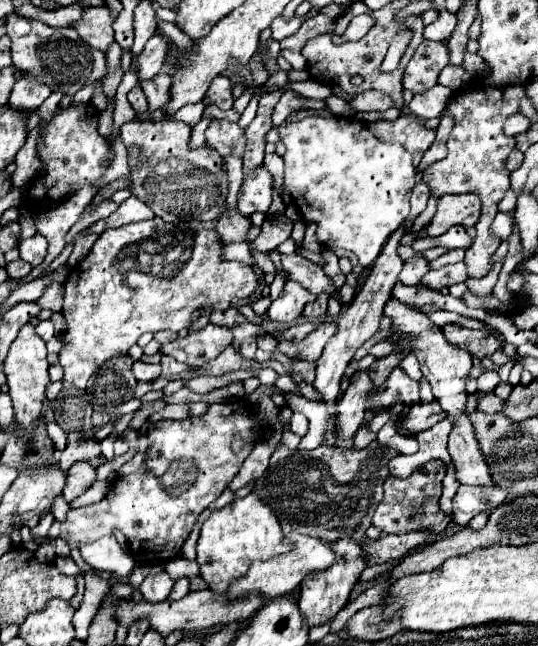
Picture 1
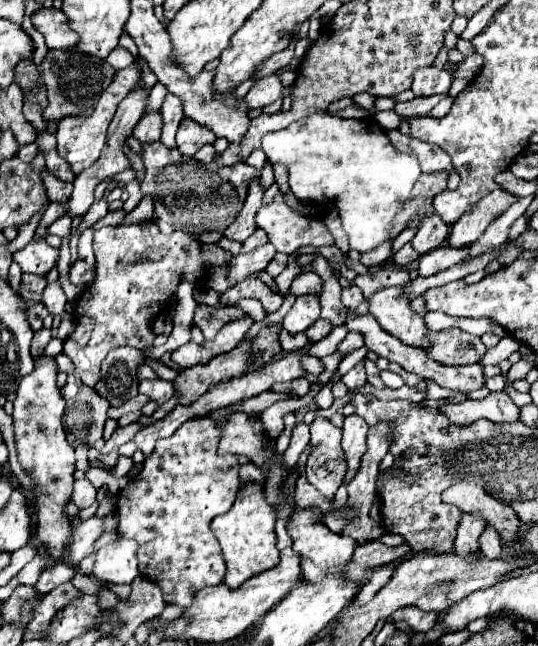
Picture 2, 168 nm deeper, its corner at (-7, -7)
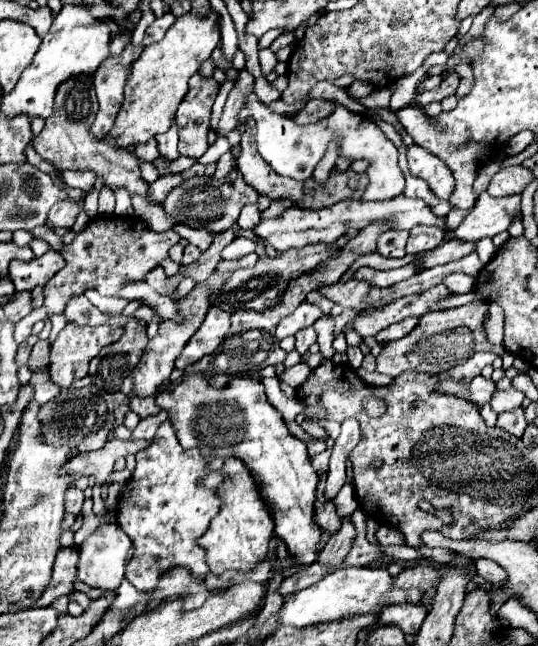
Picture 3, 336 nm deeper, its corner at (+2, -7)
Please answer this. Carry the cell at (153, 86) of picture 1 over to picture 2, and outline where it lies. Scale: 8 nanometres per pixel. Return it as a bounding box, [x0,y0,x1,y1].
[160,95,184,147]

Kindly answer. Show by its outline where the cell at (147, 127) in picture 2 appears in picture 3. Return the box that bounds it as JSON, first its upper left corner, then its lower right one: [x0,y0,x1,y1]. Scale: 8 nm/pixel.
[135,139,159,163]

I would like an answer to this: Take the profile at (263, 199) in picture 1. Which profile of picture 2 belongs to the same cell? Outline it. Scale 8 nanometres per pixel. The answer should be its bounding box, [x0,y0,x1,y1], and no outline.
[256,191,334,255]

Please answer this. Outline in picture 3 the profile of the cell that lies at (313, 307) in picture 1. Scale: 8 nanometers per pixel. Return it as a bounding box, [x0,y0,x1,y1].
[297,327,317,355]

